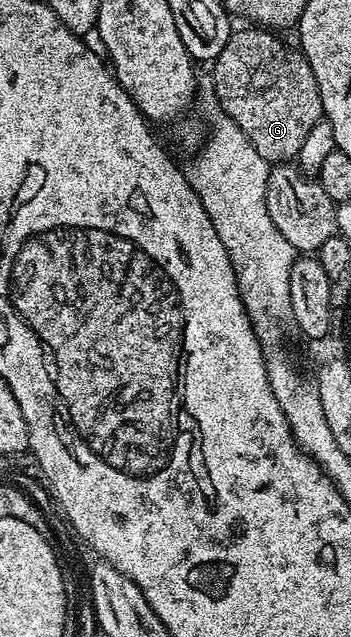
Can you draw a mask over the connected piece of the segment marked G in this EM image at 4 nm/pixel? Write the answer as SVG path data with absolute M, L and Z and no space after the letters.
M262 27L236 28L231 37L221 47L221 55L213 62L215 69L211 73L211 81L215 84L215 97L219 100L222 116L233 119L241 131L245 131L245 139L257 147L257 155L261 155L268 163L291 163L298 158L301 146L313 131L316 123L324 120L321 91L317 79L313 75L313 67L309 67L307 56L294 44L286 45L282 36Z

